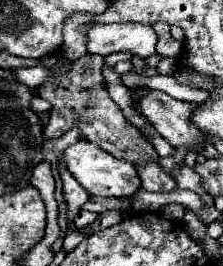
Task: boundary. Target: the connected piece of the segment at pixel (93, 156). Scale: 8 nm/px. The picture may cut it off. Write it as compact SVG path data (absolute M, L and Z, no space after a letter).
M77 141L75 145L69 145L65 149L65 163L67 163L67 171L81 183L81 187L89 195L127 197L127 195L135 195L141 189L141 179L137 177L137 171L131 163L89 145L89 141Z

